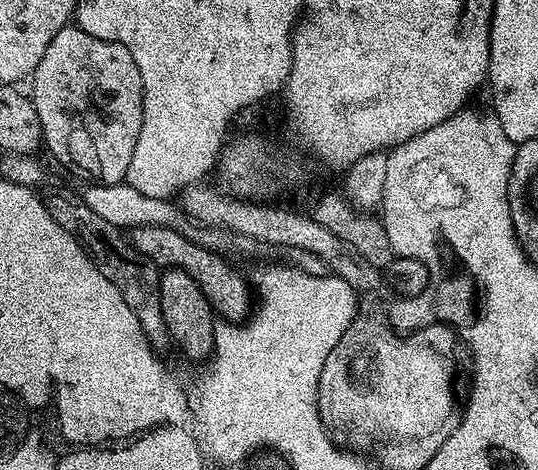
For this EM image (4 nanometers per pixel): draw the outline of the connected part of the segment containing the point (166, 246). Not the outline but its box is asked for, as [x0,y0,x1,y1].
[129,225,253,324]

